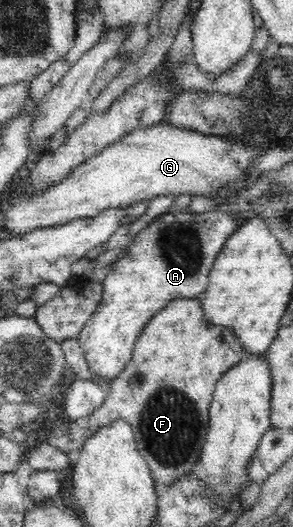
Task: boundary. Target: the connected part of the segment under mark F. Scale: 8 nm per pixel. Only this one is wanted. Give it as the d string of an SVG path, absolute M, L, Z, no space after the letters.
M196 297L175 298L151 317L134 343L130 362L107 389L108 393L106 398L103 398L102 406L83 419L72 420L68 426L54 428L46 442L65 453L80 451L84 441L102 425L110 424L116 419L124 419L132 425L139 453L148 463L155 482L167 485L190 471L198 471L198 459L207 437L209 408L216 383L225 374L226 369L243 359L246 352L244 343L230 329L208 323L200 299Z

